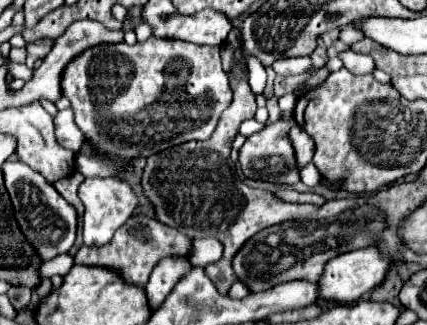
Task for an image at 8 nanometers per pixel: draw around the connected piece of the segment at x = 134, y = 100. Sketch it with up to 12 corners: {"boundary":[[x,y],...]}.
{"boundary":[[99,44],[61,74],[93,154],[119,176],[207,140],[233,92],[219,48]]}

